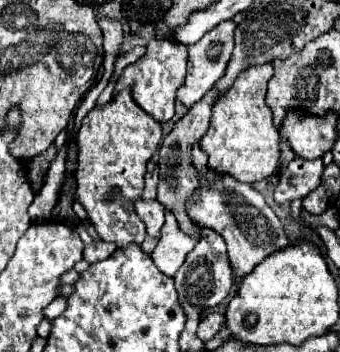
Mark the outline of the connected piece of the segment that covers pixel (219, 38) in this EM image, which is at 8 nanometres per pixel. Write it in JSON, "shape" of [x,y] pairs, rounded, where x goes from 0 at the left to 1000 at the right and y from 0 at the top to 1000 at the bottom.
{"shape":[[[668,57],[656,68],[638,68],[621,91],[609,91],[609,102],[597,102],[597,114],[550,131],[550,142],[556,142],[550,216],[544,216],[538,244],[521,256],[521,278],[544,301],[568,301],[579,284],[591,284],[632,244],[632,233],[656,216],[656,205],[662,205],[662,193],[674,182],[685,131],[691,131],[691,114],[685,114],[691,80],[697,80],[697,68],[685,57]]]}

